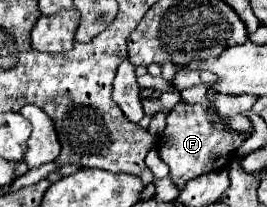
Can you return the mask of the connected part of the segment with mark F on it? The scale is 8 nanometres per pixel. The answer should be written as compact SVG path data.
M179 102L167 114L167 126L159 140L159 158L169 166L169 176L177 188L183 188L191 178L227 168L235 158L235 150L249 138L247 132L233 130L225 118L211 122L211 112L213 110L203 104Z

